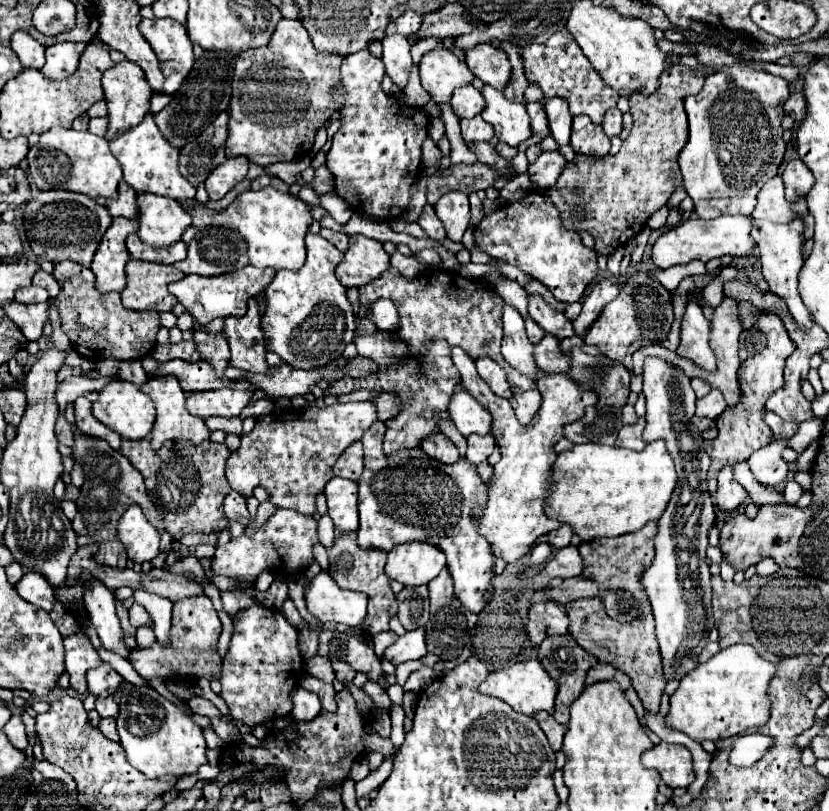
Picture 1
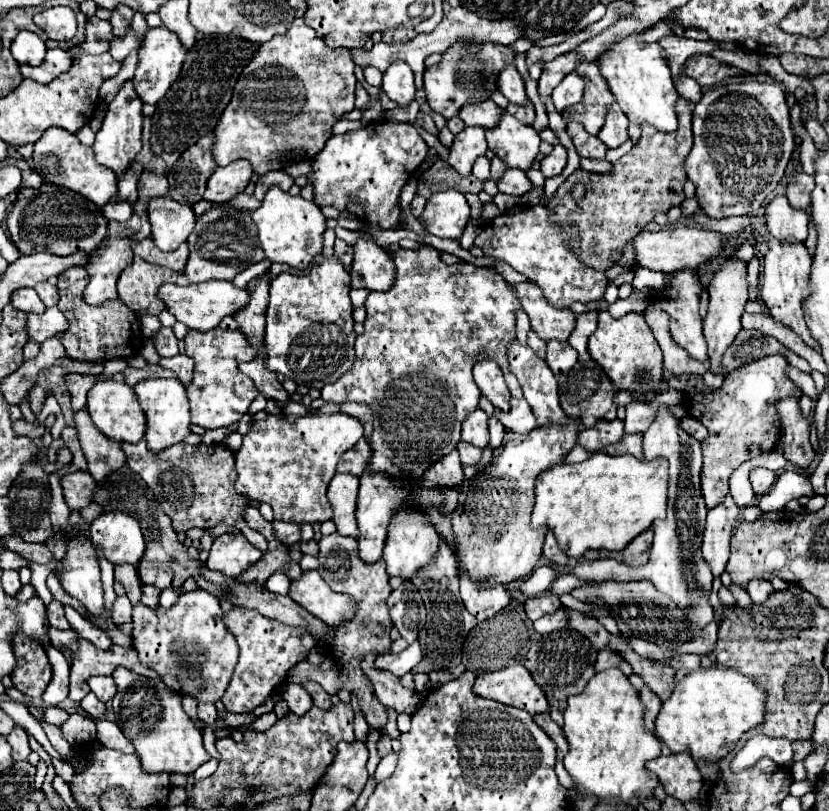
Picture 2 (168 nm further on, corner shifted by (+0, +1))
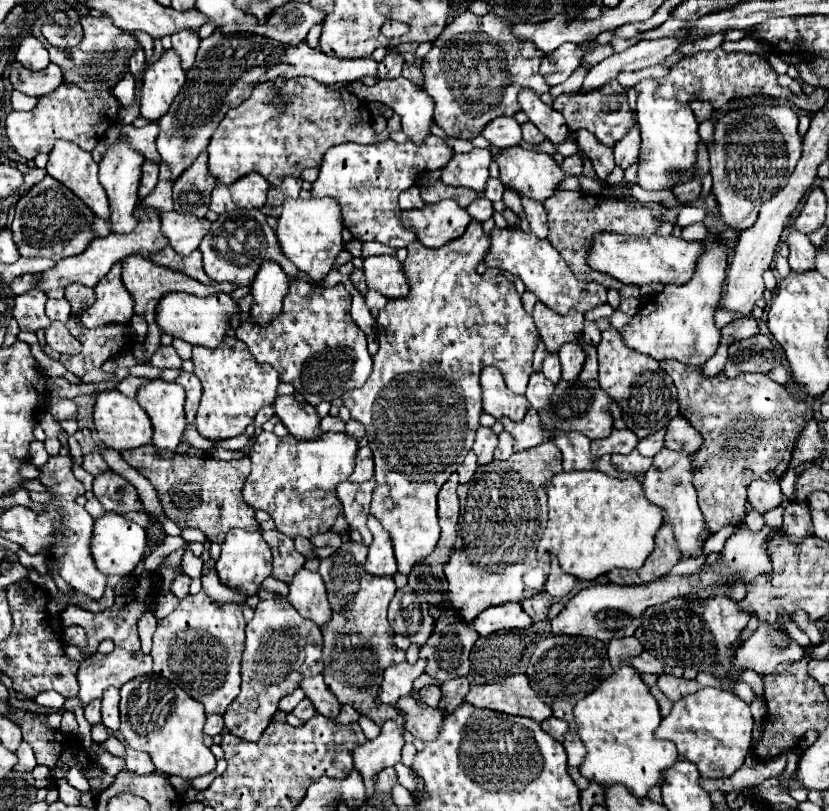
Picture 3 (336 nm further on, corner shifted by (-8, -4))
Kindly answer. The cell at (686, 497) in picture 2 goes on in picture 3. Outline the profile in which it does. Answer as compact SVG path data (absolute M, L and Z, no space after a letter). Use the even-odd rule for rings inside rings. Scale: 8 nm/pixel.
M660 450L654 456L654 464L648 468L642 480L644 496L660 506L664 510L664 522L672 524L676 530L676 542L682 554L688 556L698 556L702 552L702 544L698 542L698 536L704 532L704 518L696 502L696 490L692 488L692 472L690 472L690 456L688 454L678 454L672 450Z

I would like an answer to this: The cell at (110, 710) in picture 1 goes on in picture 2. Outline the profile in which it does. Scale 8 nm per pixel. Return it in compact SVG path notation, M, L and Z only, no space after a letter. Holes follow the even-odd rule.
M88 693L82 701L80 701L82 709L92 717L92 719L98 719L106 713L106 703L102 703L94 693Z

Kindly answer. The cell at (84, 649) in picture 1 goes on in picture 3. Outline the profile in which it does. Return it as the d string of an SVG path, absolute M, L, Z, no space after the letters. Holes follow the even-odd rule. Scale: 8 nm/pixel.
M114 648L110 654L92 654L80 664L78 670L78 700L82 706L94 698L102 698L104 690L114 686L120 688L136 676L152 672L153 660L142 652L128 652L124 648Z

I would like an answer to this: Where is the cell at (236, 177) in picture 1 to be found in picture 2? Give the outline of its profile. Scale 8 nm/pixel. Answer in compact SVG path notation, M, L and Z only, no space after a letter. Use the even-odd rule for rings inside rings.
M246 159L232 161L226 167L218 167L208 179L204 199L210 203L226 203L234 195L242 193L252 177L252 165Z

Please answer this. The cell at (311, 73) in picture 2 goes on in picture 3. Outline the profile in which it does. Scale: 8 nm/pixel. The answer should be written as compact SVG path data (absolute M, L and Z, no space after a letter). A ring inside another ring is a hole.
M294 78L294 80L276 80L264 86L256 86L252 96L242 102L238 108L230 110L220 126L214 130L208 144L208 170L218 184L232 184L250 172L262 174L272 186L280 186L286 176L300 176L304 168L320 166L324 154L342 142L356 144L376 144L376 132L372 128L372 112L368 106L350 94L346 88L328 90L324 84L318 84L312 78Z

